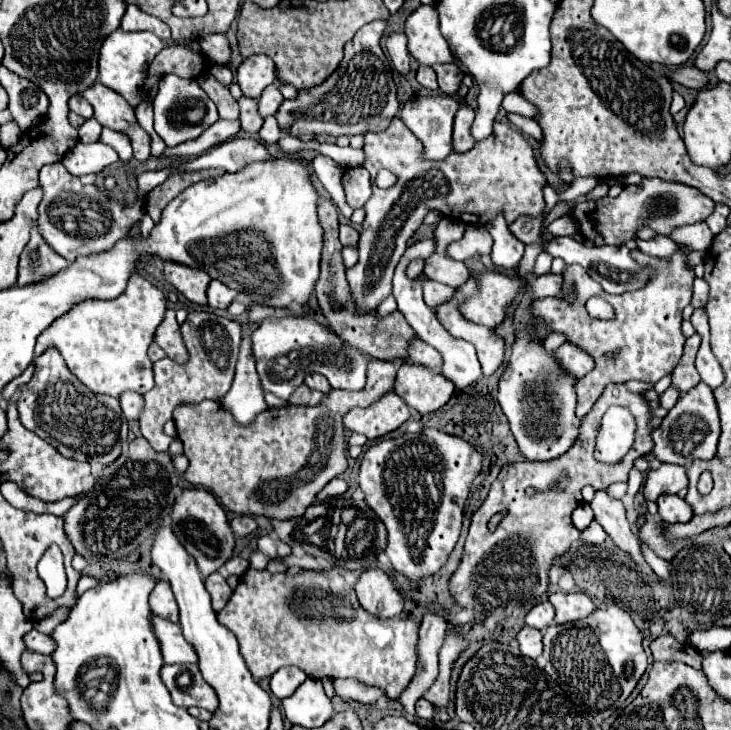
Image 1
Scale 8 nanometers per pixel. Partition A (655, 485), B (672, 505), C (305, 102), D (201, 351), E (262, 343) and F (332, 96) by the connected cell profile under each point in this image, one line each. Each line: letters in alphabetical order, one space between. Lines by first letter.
A
B
C F
D
E

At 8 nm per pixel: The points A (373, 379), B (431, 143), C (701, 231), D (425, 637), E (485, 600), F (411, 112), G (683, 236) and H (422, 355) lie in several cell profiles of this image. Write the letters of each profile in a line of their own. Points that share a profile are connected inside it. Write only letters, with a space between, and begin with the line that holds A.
A
B F
C G
D
E
H

